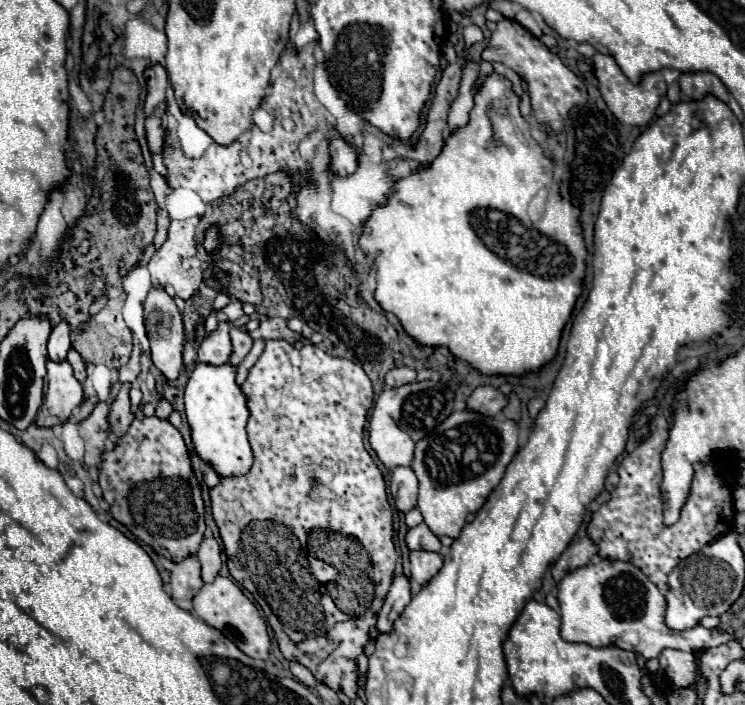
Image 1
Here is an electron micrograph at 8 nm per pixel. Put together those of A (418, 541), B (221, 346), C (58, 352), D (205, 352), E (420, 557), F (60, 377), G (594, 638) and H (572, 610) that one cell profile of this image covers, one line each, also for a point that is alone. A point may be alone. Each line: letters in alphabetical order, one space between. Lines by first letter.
A
B D
C
E
F
G H

